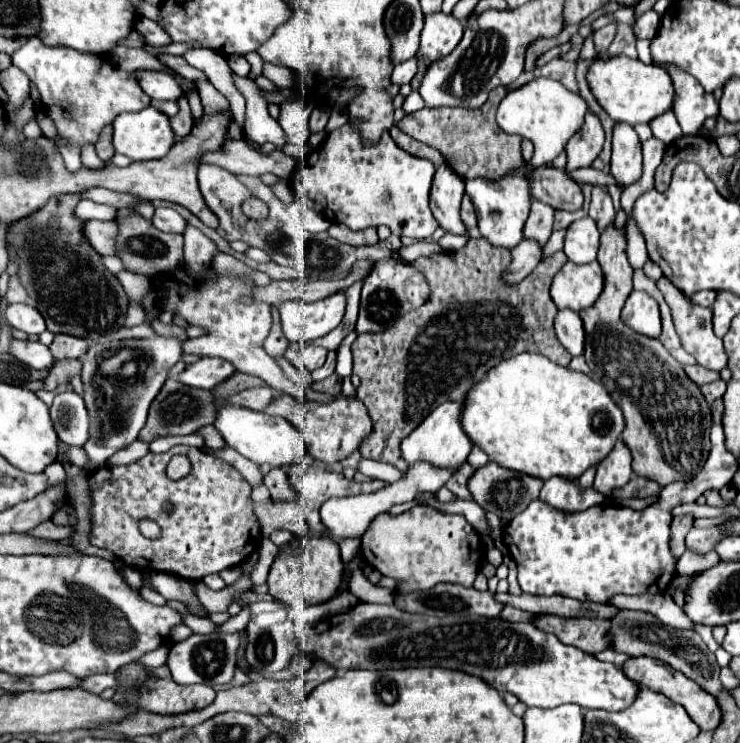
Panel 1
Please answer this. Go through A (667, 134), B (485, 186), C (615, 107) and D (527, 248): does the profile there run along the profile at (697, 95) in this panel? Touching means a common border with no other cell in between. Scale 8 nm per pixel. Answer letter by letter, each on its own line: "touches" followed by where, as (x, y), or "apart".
A: touches (677, 122)
B: apart
C: touches (671, 83)
D: apart

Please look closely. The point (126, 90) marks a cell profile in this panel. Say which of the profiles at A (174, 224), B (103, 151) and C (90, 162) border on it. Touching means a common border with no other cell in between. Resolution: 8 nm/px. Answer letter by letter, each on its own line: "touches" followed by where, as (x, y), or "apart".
A: apart
B: touches (101, 130)
C: touches (81, 150)

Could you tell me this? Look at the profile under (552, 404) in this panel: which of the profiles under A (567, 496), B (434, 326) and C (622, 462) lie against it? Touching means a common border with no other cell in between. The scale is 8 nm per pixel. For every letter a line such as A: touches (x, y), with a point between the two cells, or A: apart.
A: touches (561, 477)
B: touches (509, 358)
C: touches (609, 452)

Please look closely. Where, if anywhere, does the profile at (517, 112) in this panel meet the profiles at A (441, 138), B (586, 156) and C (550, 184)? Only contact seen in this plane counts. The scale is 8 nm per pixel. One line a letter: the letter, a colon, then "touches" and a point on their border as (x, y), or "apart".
A: touches (498, 123)
B: touches (577, 130)
C: touches (536, 165)

